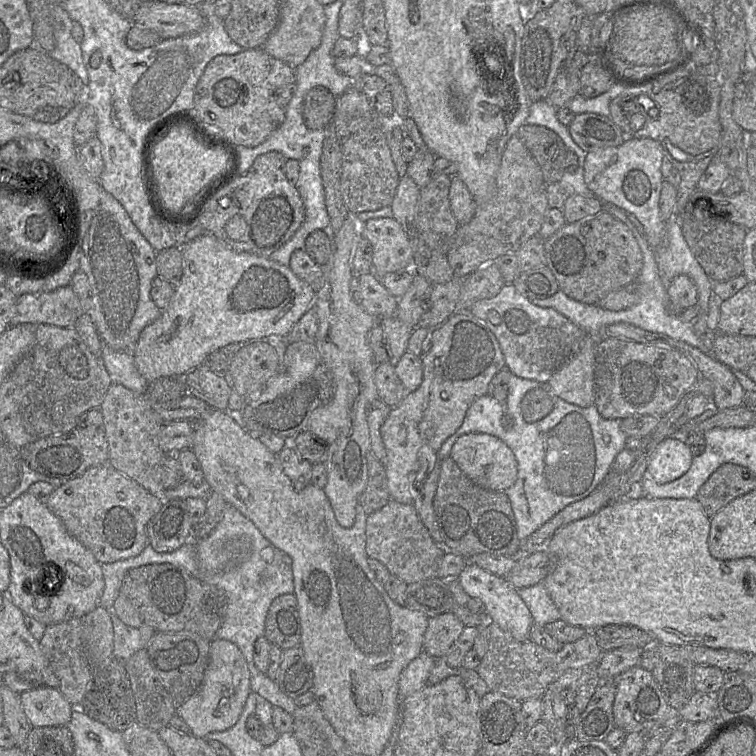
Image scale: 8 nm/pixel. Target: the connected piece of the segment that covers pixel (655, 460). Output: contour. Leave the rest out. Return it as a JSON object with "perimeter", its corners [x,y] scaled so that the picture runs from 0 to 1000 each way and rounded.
{"perimeter":[[[881,579],[856,614],[856,630],[872,640],[888,638],[905,628],[917,608],[911,590],[901,581]]]}

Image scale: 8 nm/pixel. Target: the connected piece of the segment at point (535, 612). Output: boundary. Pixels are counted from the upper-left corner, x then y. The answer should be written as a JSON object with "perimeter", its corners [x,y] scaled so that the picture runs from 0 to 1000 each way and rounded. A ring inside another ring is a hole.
{"perimeter":[[[718,771],[684,780],[698,803],[708,825],[721,828],[742,819],[741,810]]]}

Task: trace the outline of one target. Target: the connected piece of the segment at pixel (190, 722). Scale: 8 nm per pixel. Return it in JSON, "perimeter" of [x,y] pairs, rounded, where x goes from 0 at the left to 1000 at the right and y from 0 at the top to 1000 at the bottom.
{"perimeter":[[[283,844],[267,902],[249,926],[234,934],[233,946],[249,959],[251,971],[272,978],[276,970],[298,967],[312,958],[332,915],[328,880],[316,857],[302,847]]]}

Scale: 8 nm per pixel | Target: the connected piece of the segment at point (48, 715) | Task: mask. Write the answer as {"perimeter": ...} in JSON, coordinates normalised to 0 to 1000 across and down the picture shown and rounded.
{"perimeter":[[[54,907],[26,918],[30,940],[42,960],[87,960],[97,934],[77,910]]]}

